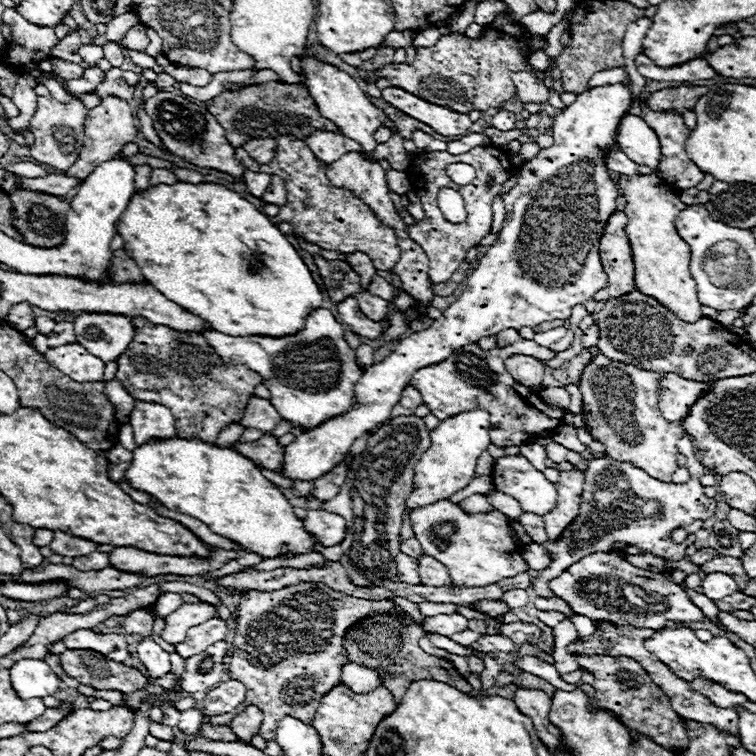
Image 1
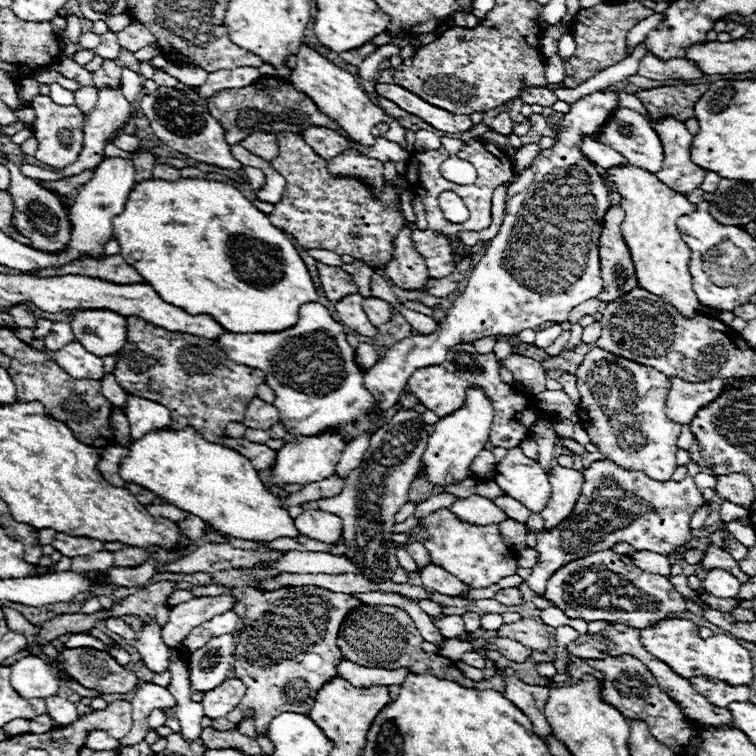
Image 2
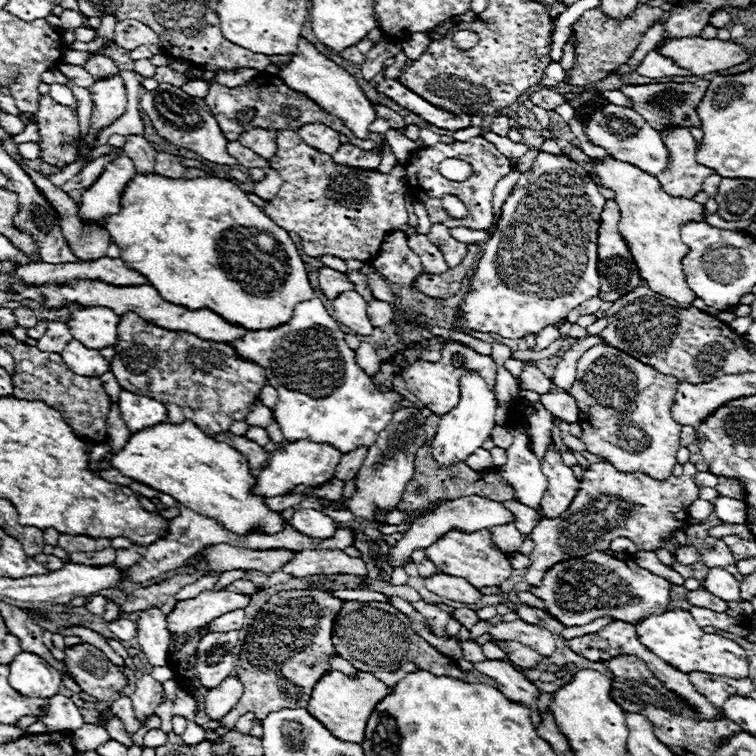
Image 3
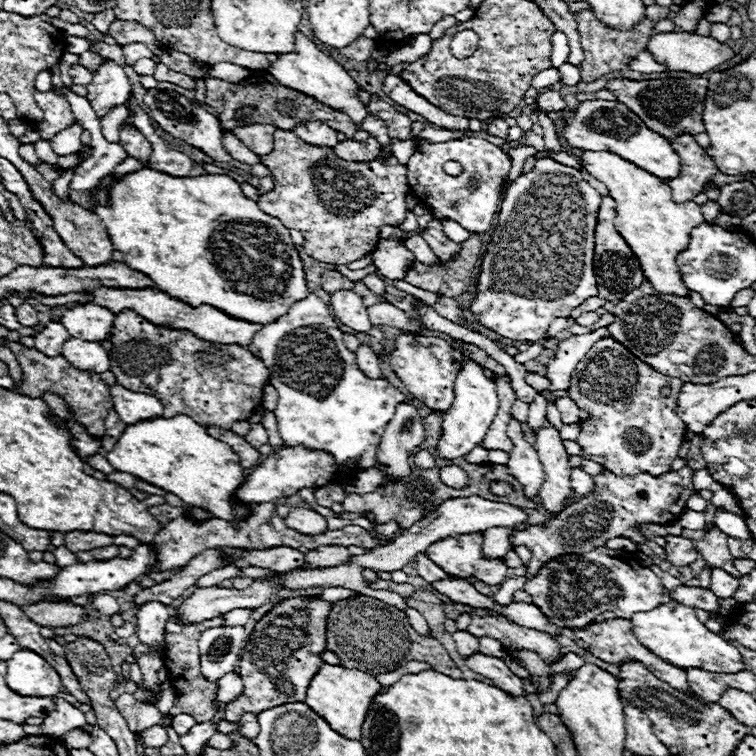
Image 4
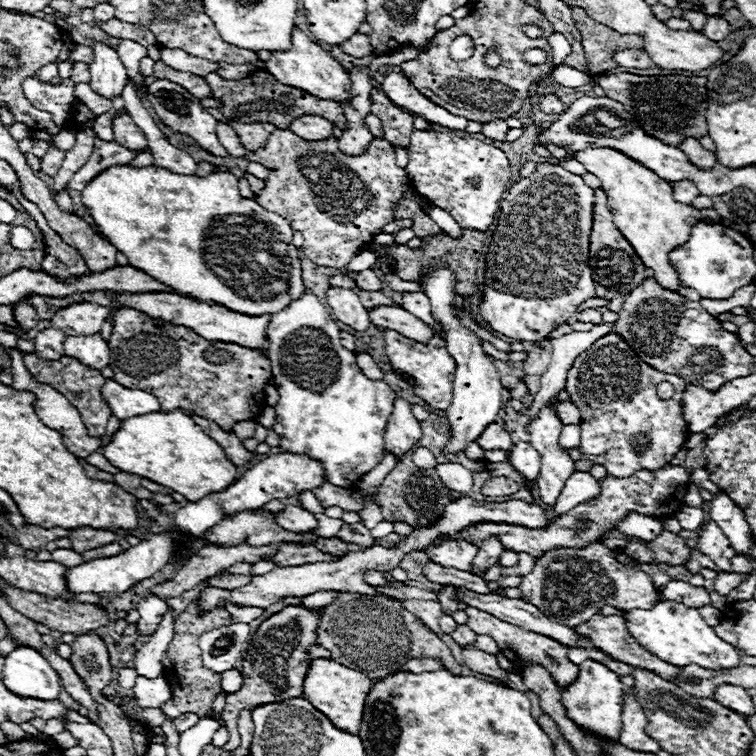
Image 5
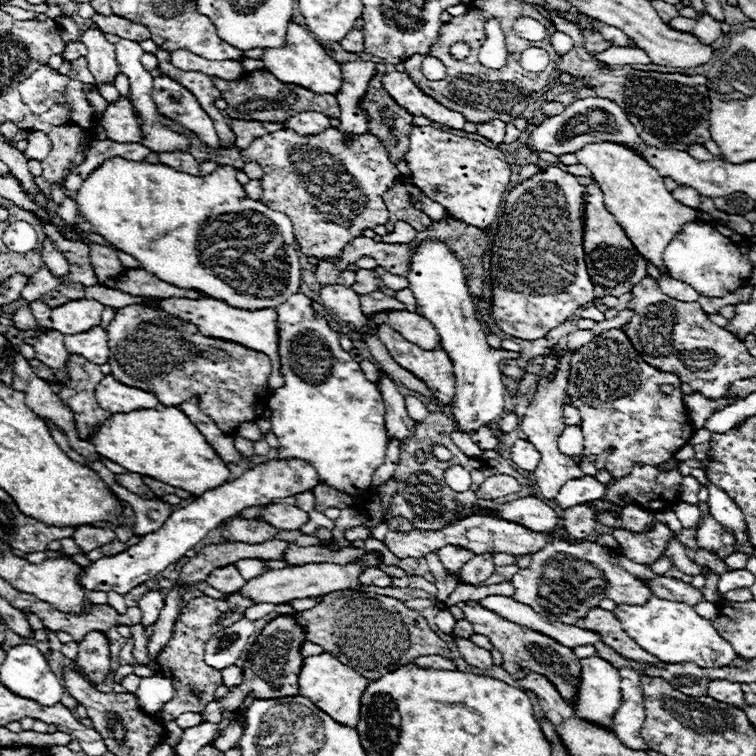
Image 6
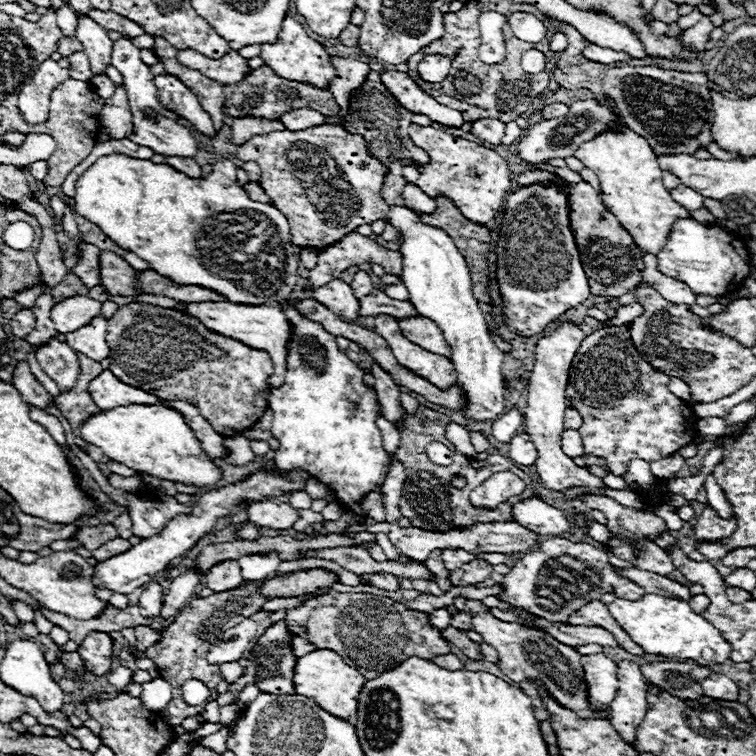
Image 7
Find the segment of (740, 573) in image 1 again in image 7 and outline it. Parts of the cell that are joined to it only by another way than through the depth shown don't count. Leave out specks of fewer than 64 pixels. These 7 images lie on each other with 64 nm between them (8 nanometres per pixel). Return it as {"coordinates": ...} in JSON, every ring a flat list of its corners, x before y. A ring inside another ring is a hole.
{"coordinates":[[704,508,702,514,694,520,694,538,698,542,720,542,736,532,734,520,722,520,712,508]]}

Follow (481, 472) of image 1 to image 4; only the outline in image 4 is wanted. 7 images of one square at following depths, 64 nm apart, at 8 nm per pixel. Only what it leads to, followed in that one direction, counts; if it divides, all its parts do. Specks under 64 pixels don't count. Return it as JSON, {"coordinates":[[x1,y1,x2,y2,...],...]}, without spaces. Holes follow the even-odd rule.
{"coordinates":[[476,446,468,456,464,456,464,460,470,464,486,464,488,462,488,450,482,446]]}

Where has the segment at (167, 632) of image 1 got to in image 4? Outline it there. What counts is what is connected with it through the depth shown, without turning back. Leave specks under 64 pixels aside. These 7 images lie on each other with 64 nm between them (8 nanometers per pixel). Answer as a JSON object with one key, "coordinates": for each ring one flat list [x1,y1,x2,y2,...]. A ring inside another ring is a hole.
{"coordinates":[[254,580,254,584,246,590,226,590,220,586,214,588,198,588,190,598,186,598,178,606,176,618,182,624,200,624,204,620,212,620,230,612,232,608,256,608,270,600,270,594,276,588,270,582]]}

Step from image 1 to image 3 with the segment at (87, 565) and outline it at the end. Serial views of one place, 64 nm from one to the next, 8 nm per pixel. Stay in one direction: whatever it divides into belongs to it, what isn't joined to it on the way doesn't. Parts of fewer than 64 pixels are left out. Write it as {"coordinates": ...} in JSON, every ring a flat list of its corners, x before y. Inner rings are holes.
{"coordinates":[[104,548,100,552,78,552,70,556,74,564,88,564,88,566,110,566,116,560,116,552,112,548]]}

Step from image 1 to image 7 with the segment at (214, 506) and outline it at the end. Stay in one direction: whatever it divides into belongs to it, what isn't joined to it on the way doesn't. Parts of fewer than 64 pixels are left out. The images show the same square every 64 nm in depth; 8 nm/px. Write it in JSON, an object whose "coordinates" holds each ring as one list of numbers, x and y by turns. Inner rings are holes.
{"coordinates":[[132,404,104,410,100,416,92,416,92,420,82,426,82,440,94,444,108,458,132,468,134,472,144,472,160,480,202,488,216,484,222,478,222,470,204,452,184,416,168,406],[264,500,260,504,246,504,246,510,250,512,250,522,264,528,272,528,272,530,292,528,292,524,300,518,296,508,280,500]]}

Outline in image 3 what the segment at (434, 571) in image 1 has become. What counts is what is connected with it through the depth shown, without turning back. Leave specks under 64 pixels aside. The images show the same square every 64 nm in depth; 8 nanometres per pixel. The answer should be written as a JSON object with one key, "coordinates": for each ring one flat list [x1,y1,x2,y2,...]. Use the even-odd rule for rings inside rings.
{"coordinates":[[436,572,430,578,424,578,424,584,430,592,456,600,456,602,476,602,480,598,480,592,476,588,472,588,472,584,468,584,466,580,460,580,456,576,448,576,444,572]]}

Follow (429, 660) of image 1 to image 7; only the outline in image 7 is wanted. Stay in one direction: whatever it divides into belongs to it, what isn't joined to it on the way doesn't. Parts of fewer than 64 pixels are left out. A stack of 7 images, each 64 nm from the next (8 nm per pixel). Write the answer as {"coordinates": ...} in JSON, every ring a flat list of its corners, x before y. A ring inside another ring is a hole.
{"coordinates":[[330,592,318,598,308,598,306,604,296,610,288,610,284,620,292,624,292,632,298,636,310,640,318,648,334,650,366,680,378,678,382,672,396,668,410,656,432,658,450,652,450,644,430,626,424,612,408,610,404,604,386,596]]}

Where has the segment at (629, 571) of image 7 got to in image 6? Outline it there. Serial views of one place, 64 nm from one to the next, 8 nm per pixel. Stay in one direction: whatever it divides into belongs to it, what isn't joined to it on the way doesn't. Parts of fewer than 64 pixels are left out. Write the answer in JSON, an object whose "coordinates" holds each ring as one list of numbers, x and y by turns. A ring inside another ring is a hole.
{"coordinates":[[656,578,656,580,648,580,648,586,652,588,652,594,664,600,676,600,676,602,684,602,684,604,698,604,704,594,702,590,692,588,690,584,676,580,676,578]]}

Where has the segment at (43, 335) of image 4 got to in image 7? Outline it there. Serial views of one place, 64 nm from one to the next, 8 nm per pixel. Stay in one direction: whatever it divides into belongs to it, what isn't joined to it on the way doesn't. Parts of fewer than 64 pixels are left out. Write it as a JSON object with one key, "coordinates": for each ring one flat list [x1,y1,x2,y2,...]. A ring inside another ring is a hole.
{"coordinates":[[54,336,40,348,36,348,36,358,40,368,60,386,60,390,68,390,78,380,78,358,72,348,68,348,64,342]]}

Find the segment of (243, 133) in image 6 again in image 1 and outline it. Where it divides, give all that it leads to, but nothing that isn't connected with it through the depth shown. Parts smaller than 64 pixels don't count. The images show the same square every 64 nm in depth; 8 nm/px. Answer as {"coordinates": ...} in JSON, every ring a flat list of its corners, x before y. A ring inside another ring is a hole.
{"coordinates":[[256,138,244,144,244,150,250,158,254,158,258,164,268,164,274,158,276,152,276,140,274,138]]}

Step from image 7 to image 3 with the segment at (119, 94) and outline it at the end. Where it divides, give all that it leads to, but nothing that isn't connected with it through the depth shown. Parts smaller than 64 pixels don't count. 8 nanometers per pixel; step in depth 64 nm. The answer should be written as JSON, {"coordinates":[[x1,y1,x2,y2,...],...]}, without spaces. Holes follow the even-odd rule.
{"coordinates":[[126,136,128,142,124,146,124,154,136,164,138,174,148,174,154,170,156,150,144,136]]}

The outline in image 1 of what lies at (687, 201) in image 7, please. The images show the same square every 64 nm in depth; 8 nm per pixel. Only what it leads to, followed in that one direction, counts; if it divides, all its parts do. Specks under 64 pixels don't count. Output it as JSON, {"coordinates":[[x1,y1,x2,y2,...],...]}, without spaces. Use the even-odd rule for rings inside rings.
{"coordinates":[[640,103,643,119,656,132,660,140,660,166,658,176,668,184,684,190,702,182,704,172,696,168,696,164,688,158,684,150,684,140,688,138,688,128,682,116,674,110,670,112,654,112,645,103]]}

